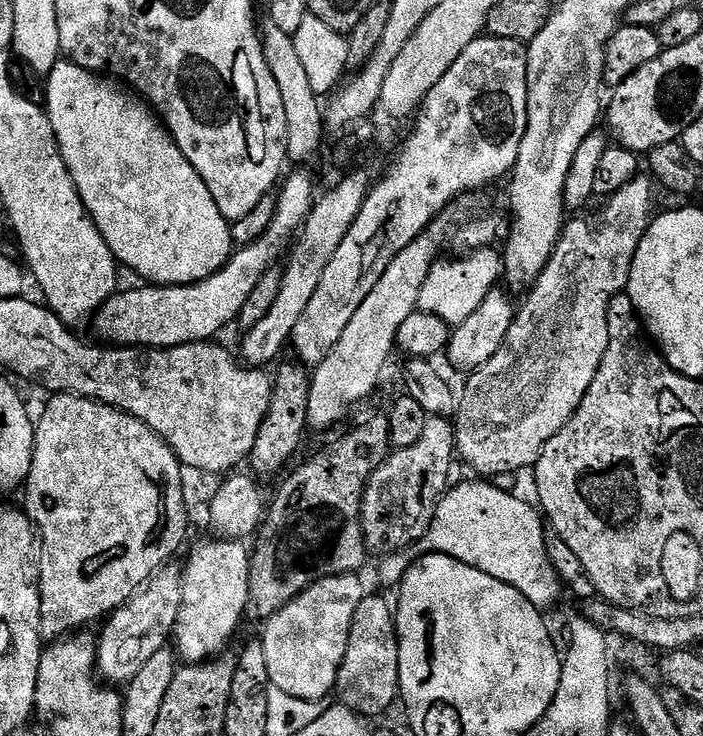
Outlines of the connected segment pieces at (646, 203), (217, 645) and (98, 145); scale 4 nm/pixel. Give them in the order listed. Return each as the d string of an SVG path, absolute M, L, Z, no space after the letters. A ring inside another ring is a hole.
M644 174L637 175L622 190L603 201L600 212L593 216L569 219L564 233L550 254L550 262L532 285L524 305L519 305L513 315L512 325L498 346L498 354L467 377L468 385L459 393L454 417L456 452L474 471L484 478L500 478L507 472L531 469L540 461L542 450L550 438L554 438L570 422L570 418L582 406L590 382L602 366L606 346L610 346L608 311L610 302L628 287L634 254L644 237L644 231L654 219L652 203L656 192Z
M227 538L211 539L202 541L182 568L182 606L178 610L174 648L185 665L203 664L221 655L248 611L252 565L249 545Z
M57 62L54 70L47 73L46 76L46 80L48 80L46 111L50 122L54 126L54 134L62 158L70 170L70 178L74 178L74 186L84 203L84 209L98 226L102 238L106 238L106 246L110 246L110 250L116 256L117 261L123 267L125 264L130 271L137 272L144 279L141 281L152 286L202 282L206 278L210 278L210 274L214 274L224 264L228 263L232 256L234 245L231 223L222 214L222 210L218 210L218 202L214 202L214 194L210 194L210 190L206 186L206 182L202 182L198 170L194 170L194 166L190 166L186 154L182 154L182 150L174 142L171 132L164 127L164 122L159 115L135 91L129 90L123 83L117 82L115 79L112 79L113 81L108 79L112 78L98 72L91 72L71 62Z

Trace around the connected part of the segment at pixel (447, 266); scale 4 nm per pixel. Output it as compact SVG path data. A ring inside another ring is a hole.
M495 247L478 248L464 254L461 260L433 264L420 291L419 311L442 318L449 326L464 324L474 310L485 307L493 295L492 287L502 280L502 256Z

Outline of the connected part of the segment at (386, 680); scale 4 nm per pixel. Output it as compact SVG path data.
M368 594L362 602L358 602L358 610L350 626L350 642L346 642L346 658L342 658L334 692L340 695L337 696L339 703L361 718L380 716L392 703L397 703L400 694L400 643L396 637L396 617L393 605L387 604L380 596Z

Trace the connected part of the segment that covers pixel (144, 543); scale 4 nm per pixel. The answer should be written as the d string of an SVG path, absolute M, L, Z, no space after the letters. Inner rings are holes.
M56 394L51 397L52 401L44 408L44 413L38 416L35 421L36 437L34 438L34 458L30 466L30 474L26 483L23 485L22 493L24 492L24 504L22 503L23 511L28 513L29 520L32 521L38 533L38 563L40 566L40 635L45 641L55 642L69 634L75 633L77 630L87 629L88 624L92 624L95 620L103 621L105 618L112 615L117 608L121 608L130 597L136 595L161 568L165 567L173 559L172 556L184 544L184 539L188 536L188 504L184 501L184 475L185 469L182 467L179 458L174 454L174 450L165 442L158 434L154 434L154 430L150 430L150 426L146 426L138 418L134 418L131 412L122 412L119 408L111 408L108 404L100 404L96 400L87 400L84 396L74 396L71 394Z

